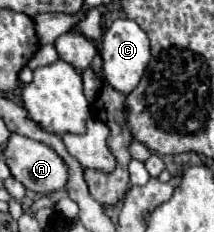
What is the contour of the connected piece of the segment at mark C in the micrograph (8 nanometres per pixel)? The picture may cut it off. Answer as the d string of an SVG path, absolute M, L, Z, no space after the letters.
M116 19L104 33L102 37L102 59L104 59L104 79L118 89L120 93L128 95L130 91L136 89L140 83L144 69L150 61L150 45L148 45L148 35L130 19Z

